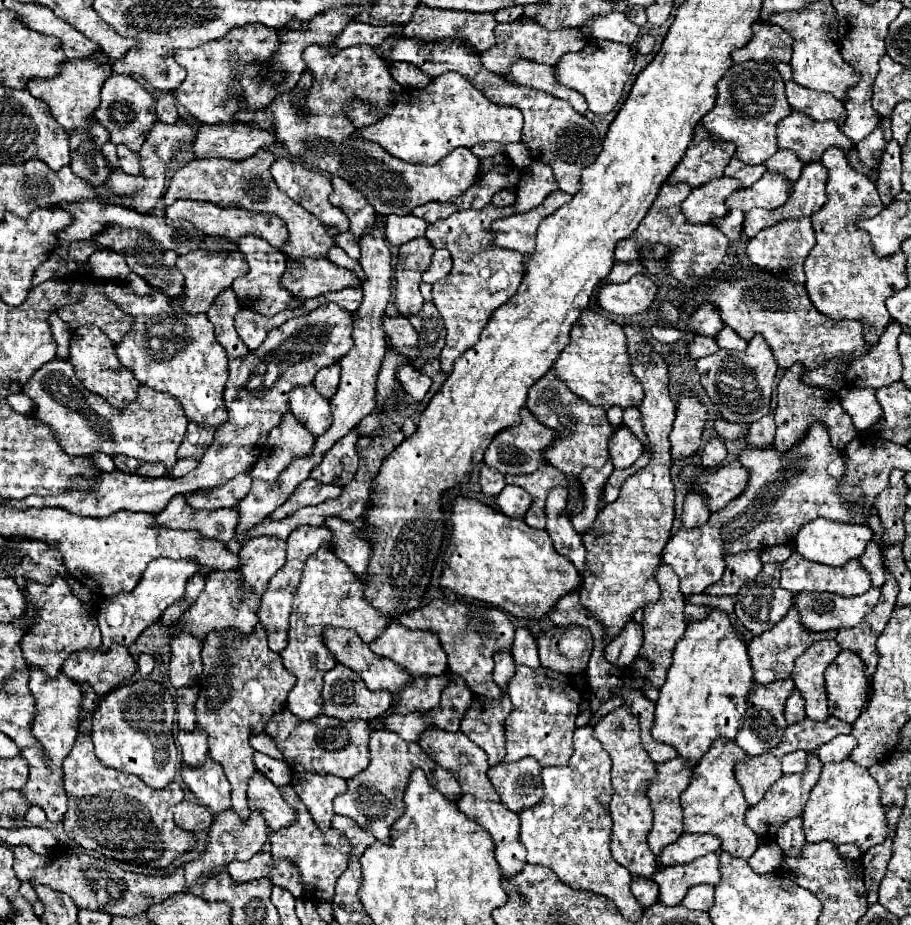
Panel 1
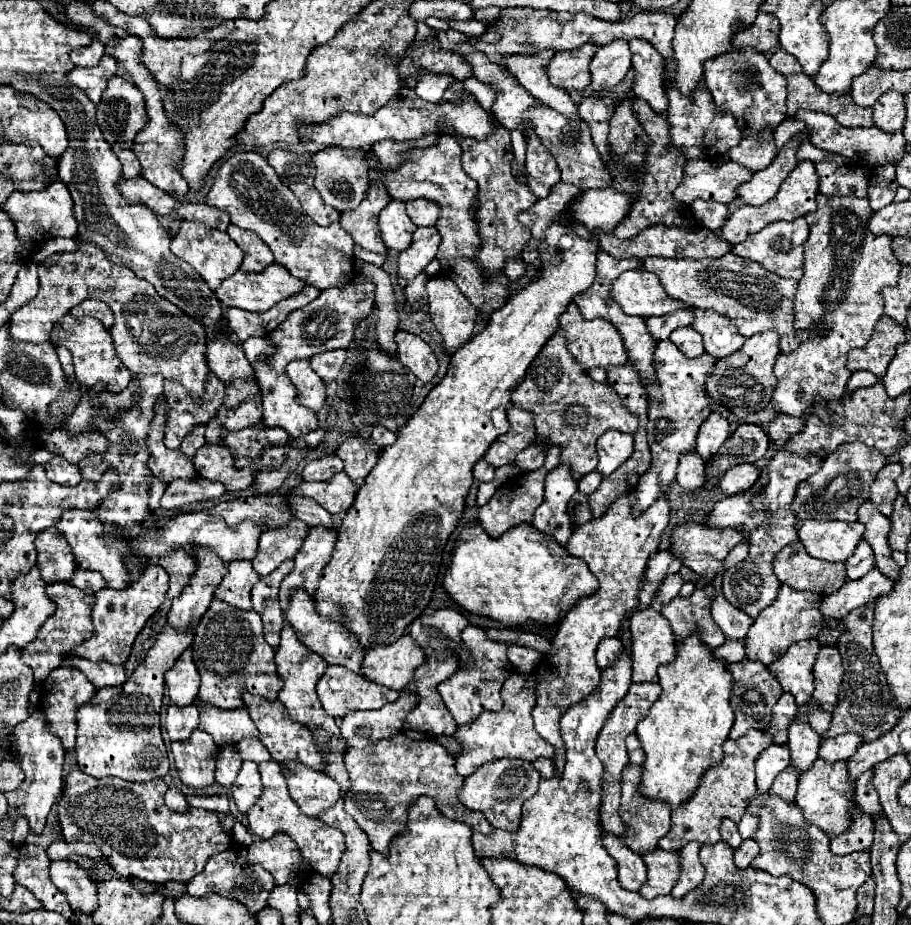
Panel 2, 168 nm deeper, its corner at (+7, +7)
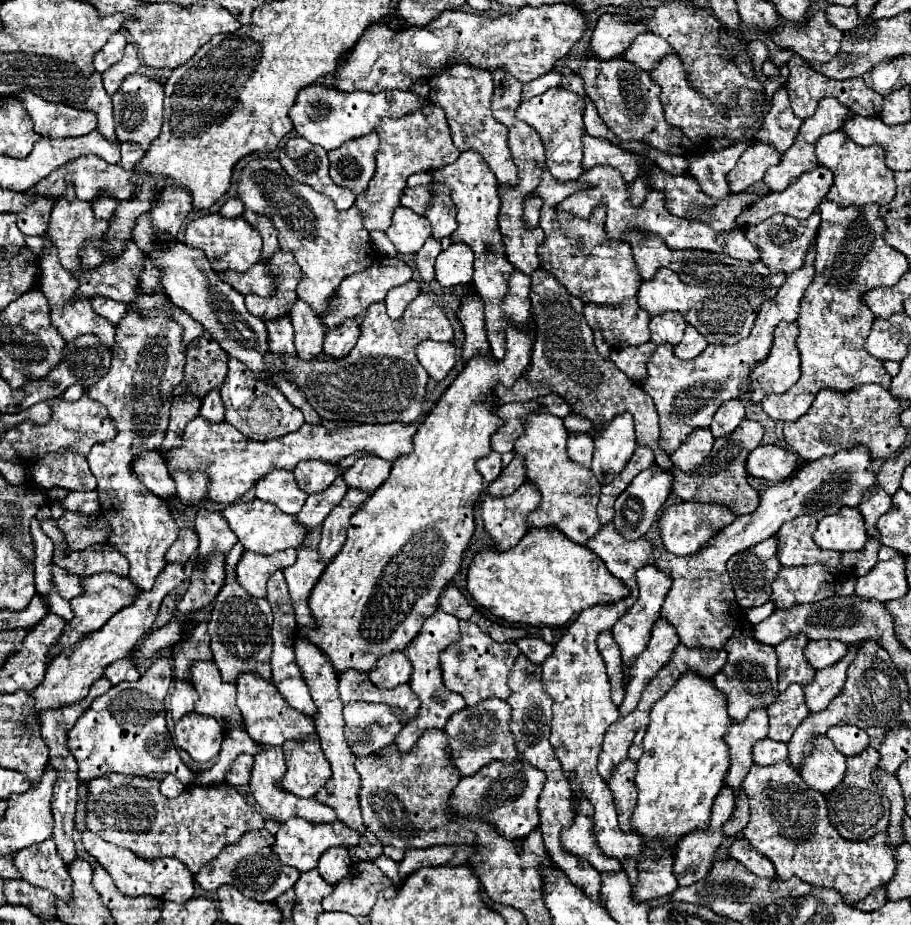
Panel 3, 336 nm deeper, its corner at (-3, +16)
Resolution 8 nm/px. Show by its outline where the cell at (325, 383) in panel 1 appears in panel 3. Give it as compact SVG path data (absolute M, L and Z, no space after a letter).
M346 320L342 326L338 326L336 330L326 334L326 338L324 338L324 354L328 358L332 358L332 360L348 356L350 350L354 348L358 336L360 336L358 320Z

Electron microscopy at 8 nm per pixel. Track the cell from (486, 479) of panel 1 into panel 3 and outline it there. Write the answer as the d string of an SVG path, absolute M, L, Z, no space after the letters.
M490 452L488 456L478 460L478 472L482 474L482 478L486 482L492 482L500 476L502 468L500 468L500 454L498 452Z

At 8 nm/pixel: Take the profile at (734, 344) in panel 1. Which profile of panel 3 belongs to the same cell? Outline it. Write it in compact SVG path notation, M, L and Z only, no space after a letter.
M660 268L652 280L644 280L638 290L638 304L650 316L678 310L684 314L686 322L696 326L696 330L708 340L708 344L738 344L754 326L756 314L748 300L734 290L710 288L710 286L688 286L670 268Z

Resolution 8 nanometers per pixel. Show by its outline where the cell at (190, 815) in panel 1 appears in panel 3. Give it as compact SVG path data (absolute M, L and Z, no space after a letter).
M164 776L164 780L160 782L160 790L162 790L162 794L166 796L166 798L176 798L176 796L180 796L182 792L184 792L184 784L176 778L176 776Z

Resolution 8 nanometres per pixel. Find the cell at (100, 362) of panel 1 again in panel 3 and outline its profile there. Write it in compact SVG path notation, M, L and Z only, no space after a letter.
M50 244L48 250L44 250L44 256L40 260L40 268L42 268L42 278L40 278L40 290L44 292L44 296L48 298L48 302L52 304L52 324L54 328L60 332L62 338L78 338L84 334L96 334L102 344L106 344L108 350L114 348L114 336L116 336L116 328L114 324L110 324L110 320L106 320L104 316L98 316L92 306L90 300L74 300L75 291L78 288L78 281L60 266L58 256L56 256L56 248Z

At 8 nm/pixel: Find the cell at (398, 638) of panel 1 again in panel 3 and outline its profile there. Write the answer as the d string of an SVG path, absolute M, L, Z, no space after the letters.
M392 652L378 660L376 668L370 672L370 680L380 688L394 688L402 682L408 682L410 672L412 664L408 662L408 656L404 652Z

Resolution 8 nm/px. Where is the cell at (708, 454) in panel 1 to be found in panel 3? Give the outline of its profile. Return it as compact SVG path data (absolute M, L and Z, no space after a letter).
M730 400L730 402L724 402L716 410L710 430L712 430L714 438L722 438L722 436L734 432L742 420L744 420L744 404L740 400Z

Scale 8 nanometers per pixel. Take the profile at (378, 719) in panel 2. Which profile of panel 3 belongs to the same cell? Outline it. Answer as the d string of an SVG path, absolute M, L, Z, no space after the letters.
M356 702L356 704L346 704L344 706L344 722L346 722L346 740L352 748L352 752L356 756L368 756L384 746L388 746L394 736L398 736L398 732L404 726L404 720L398 714L392 714L392 708L386 704L364 704L364 702Z

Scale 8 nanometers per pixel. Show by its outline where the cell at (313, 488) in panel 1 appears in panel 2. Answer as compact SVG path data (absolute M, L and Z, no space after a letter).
M344 471L336 473L330 481L324 483L306 483L302 481L300 487L290 491L290 495L302 495L318 501L328 513L336 515L340 511L346 511L358 493L360 483L354 483Z

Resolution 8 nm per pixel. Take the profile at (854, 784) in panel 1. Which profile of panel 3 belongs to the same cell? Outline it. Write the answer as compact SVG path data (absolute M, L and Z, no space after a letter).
M818 736L814 744L816 750L802 764L800 776L810 788L828 796L838 788L838 784L842 784L842 776L846 774L846 756L842 756L826 736Z

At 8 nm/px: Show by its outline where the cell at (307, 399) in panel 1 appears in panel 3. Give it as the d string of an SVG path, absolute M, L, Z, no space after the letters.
M298 300L290 312L292 326L296 330L294 342L300 360L316 360L322 354L322 340L324 340L324 326L318 314L302 300Z

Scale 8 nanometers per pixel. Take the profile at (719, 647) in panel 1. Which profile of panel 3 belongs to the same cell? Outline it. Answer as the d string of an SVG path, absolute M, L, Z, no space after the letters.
M684 672L674 688L670 688L652 708L650 724L644 736L644 756L638 760L636 786L638 786L638 804L632 814L632 826L642 834L644 842L660 838L666 846L676 846L676 842L696 830L706 828L710 822L710 808L718 792L722 790L724 776L730 766L730 750L726 748L724 736L734 720L728 714L728 702L722 690L716 688L712 678L698 676L696 672Z

